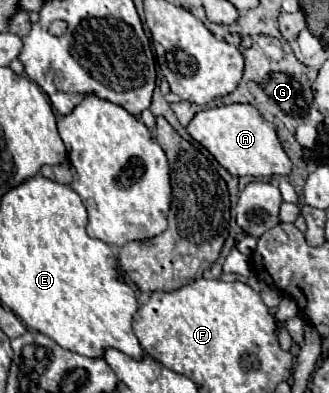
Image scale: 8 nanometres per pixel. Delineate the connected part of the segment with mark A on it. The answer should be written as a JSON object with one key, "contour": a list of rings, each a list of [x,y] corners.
{"contour":[[[228,104],[200,110],[186,126],[188,134],[200,142],[232,176],[288,176],[292,162],[278,142],[276,130],[250,104]]]}

